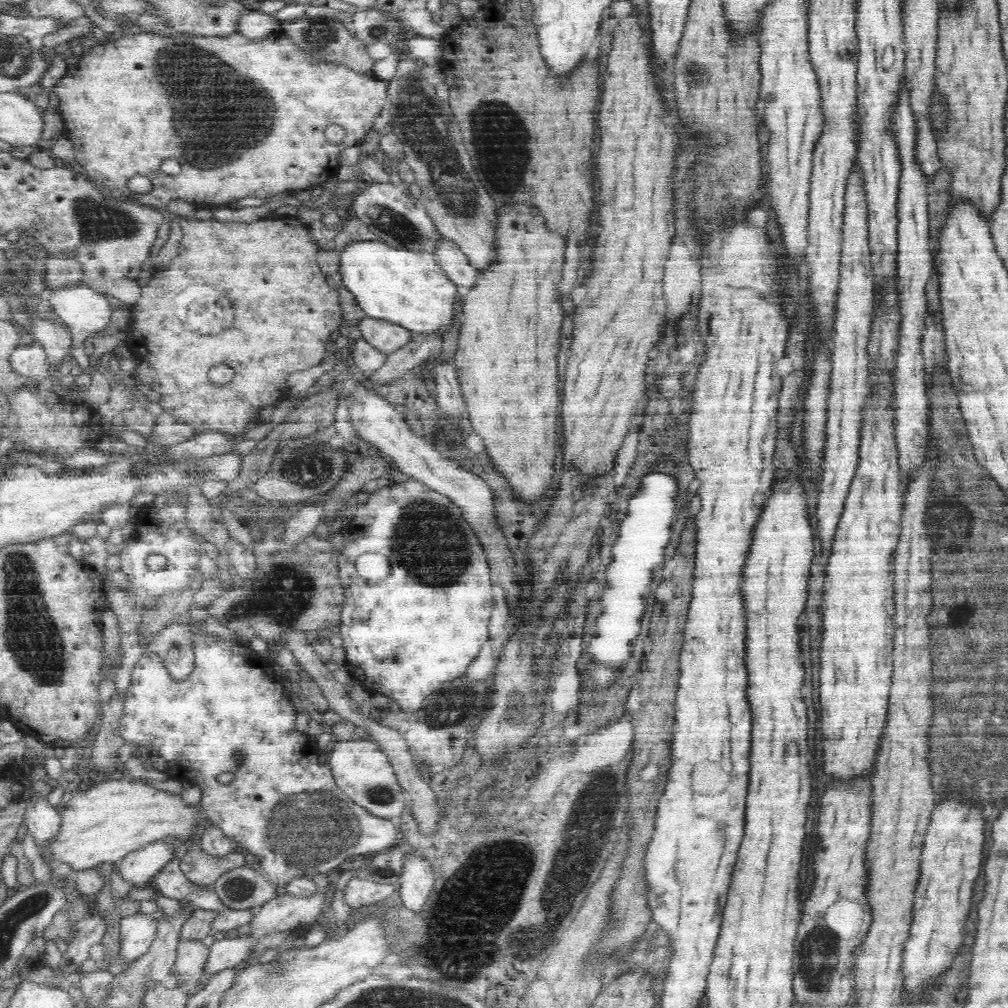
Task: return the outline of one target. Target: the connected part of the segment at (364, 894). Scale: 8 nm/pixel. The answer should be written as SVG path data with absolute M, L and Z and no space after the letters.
M352 878L348 881L343 893L342 900L349 908L364 906L369 908L374 900L382 900L382 898L390 896L392 890L382 883Z

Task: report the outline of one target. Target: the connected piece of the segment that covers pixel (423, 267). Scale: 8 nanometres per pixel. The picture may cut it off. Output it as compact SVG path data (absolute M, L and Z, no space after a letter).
M354 240L344 244L340 251L338 273L344 286L354 295L358 306L368 317L384 319L409 328L414 333L433 332L446 328L451 322L454 297L461 290L440 266L436 255L425 250L412 250L404 246L396 248L383 240Z

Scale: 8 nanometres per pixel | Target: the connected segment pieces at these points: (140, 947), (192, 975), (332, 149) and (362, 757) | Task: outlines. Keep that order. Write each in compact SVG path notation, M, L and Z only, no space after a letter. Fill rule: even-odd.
M138 910L125 918L120 917L121 953L126 960L131 962L138 958L155 939L158 920L152 915Z
M188 938L181 941L173 970L177 970L181 976L187 978L183 990L190 990L195 983L205 981L208 977L202 976L202 971L200 971L208 953L209 946L204 944L202 938Z
M147 30L142 31L142 34L127 34L115 41L97 44L82 54L81 59L74 66L69 67L61 79L52 82L51 92L58 96L59 105L56 111L62 120L63 135L72 144L75 161L84 168L84 177L96 188L142 207L164 208L176 200L195 206L197 209L213 210L229 206L246 197L270 198L283 191L310 190L324 184L330 178L330 173L337 168L335 164L337 155L346 148L359 146L365 140L367 133L372 130L376 116L384 108L389 107L386 94L387 80L379 79L374 74L361 75L336 64L334 66L322 64L322 61L318 62L305 53L300 51L282 31L272 34L266 40L256 42L248 40L238 32L227 37L207 38L207 36L192 35L188 32L163 33L162 31L149 32ZM331 124L342 126L346 132L340 144L330 144L330 140L325 136L325 130ZM168 156L178 158L178 162L184 166L178 176L160 176L160 162ZM134 174L146 175L152 180L154 188L150 194L132 194L126 183Z
M335 740L327 765L336 784L356 803L376 816L398 816L410 802L409 794L395 776L386 754L371 740Z

